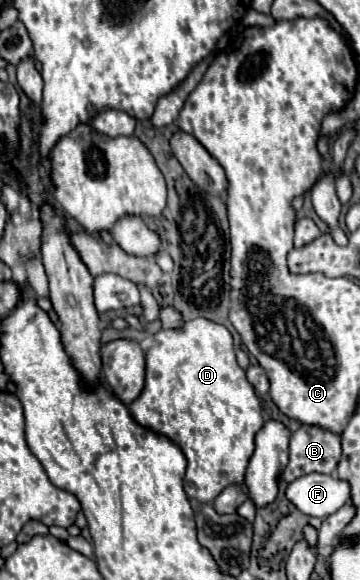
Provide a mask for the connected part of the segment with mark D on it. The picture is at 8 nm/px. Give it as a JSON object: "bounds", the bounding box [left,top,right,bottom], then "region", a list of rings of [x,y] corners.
{"bounds":[129,318,263,504],"region":[[[205,318],[189,320],[179,330],[161,330],[155,336],[155,344],[147,352],[147,376],[141,396],[129,406],[131,416],[143,428],[163,434],[175,442],[187,458],[187,472],[183,488],[189,498],[207,504],[215,500],[227,486],[243,484],[247,462],[253,454],[255,434],[263,428],[261,402],[239,368],[233,350],[231,332]]]}

